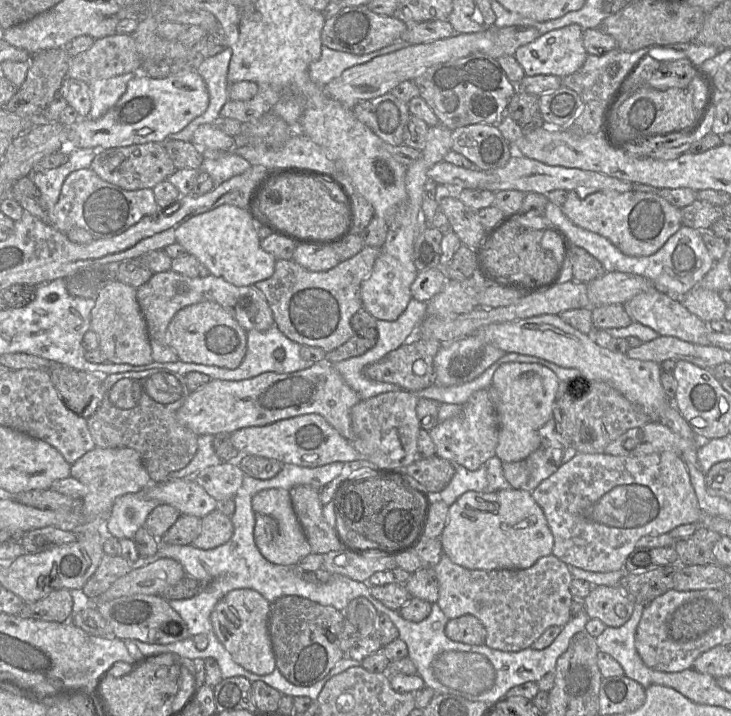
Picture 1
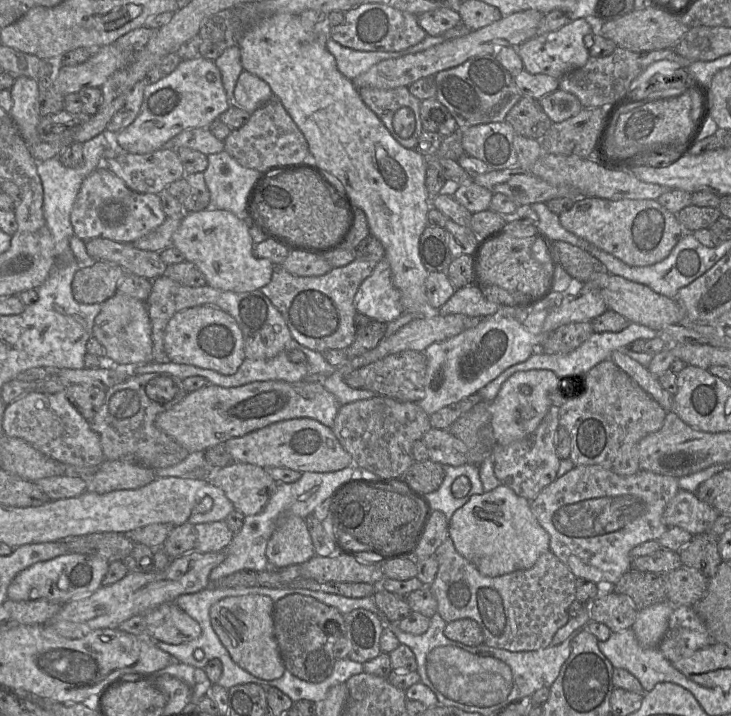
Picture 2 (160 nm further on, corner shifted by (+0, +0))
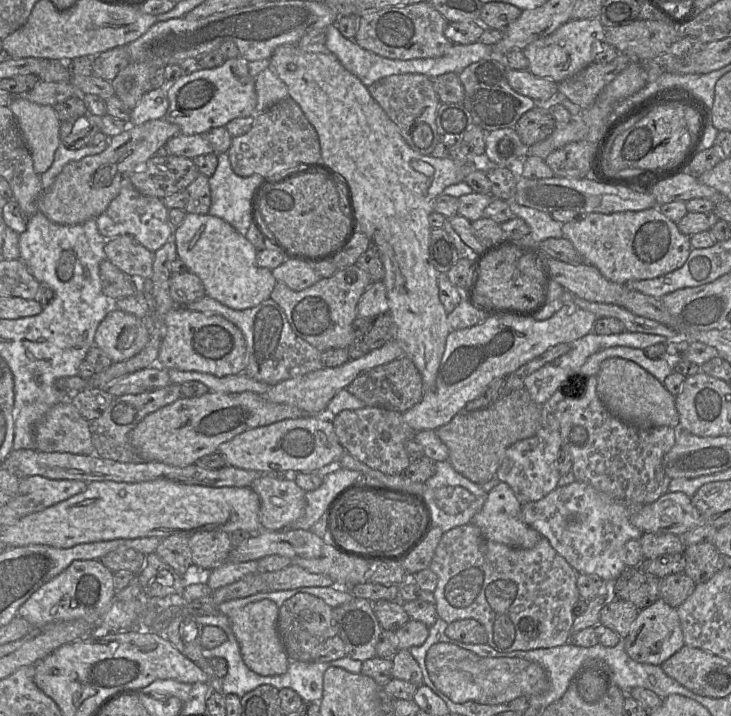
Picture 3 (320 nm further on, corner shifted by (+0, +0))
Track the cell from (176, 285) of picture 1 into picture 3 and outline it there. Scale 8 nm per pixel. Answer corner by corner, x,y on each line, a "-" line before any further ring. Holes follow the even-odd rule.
204,296
187,305
187,308
222,316
242,331
248,350
245,372
257,381
273,386
287,379
324,368
321,352
294,333
283,309
271,298
253,308
234,310
209,296

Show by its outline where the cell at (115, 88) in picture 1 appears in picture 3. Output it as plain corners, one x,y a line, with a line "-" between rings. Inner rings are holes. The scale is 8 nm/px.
166,87
147,91
131,110
128,126
136,126
164,118
168,107

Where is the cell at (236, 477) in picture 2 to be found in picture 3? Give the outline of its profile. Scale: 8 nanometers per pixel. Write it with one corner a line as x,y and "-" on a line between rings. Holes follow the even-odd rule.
263,475
250,485
260,499
259,521
263,530
291,529
292,524
305,514
306,492
296,485
293,478
294,475

